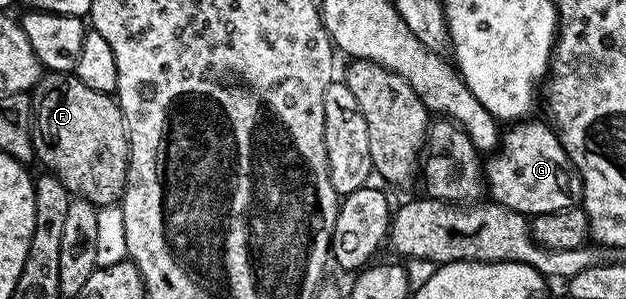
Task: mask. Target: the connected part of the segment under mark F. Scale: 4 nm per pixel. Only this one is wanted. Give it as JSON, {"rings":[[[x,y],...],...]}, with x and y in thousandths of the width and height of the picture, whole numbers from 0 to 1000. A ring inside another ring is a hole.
{"rings":[[[70,244],[70,254],[48,318],[50,334],[50,465],[56,485],[56,528],[69,552],[70,572],[93,589],[97,615],[120,659],[145,676],[153,696],[177,689],[192,672],[196,625],[206,592],[203,538],[209,498],[203,478],[203,418],[188,338],[176,314],[163,314],[142,281],[129,271],[120,244]]]}

